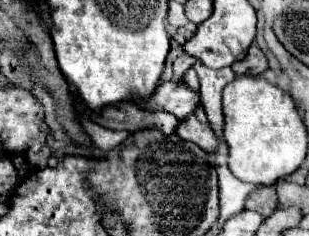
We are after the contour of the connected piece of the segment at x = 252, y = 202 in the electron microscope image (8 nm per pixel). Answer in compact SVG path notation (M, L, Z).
M257 187L255 191L251 191L251 195L247 197L247 209L257 211L263 217L269 217L275 209L277 209L277 195L275 195L275 187Z

